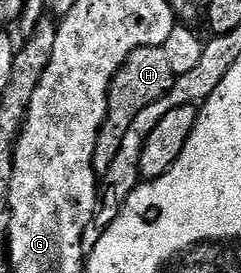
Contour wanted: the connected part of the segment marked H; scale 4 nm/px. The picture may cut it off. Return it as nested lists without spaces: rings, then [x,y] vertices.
[[[144,45],[143,48],[136,49],[125,60],[123,67],[109,85],[109,110],[105,116],[103,127],[99,131],[99,139],[95,143],[93,165],[97,168],[98,174],[105,173],[107,167],[111,167],[111,162],[115,159],[115,154],[119,152],[119,146],[123,143],[127,127],[131,127],[135,115],[139,115],[139,111],[143,111],[143,107],[151,107],[151,103],[155,103],[155,99],[163,99],[163,95],[167,95],[167,91],[171,91],[174,80],[169,60],[160,45]]]

